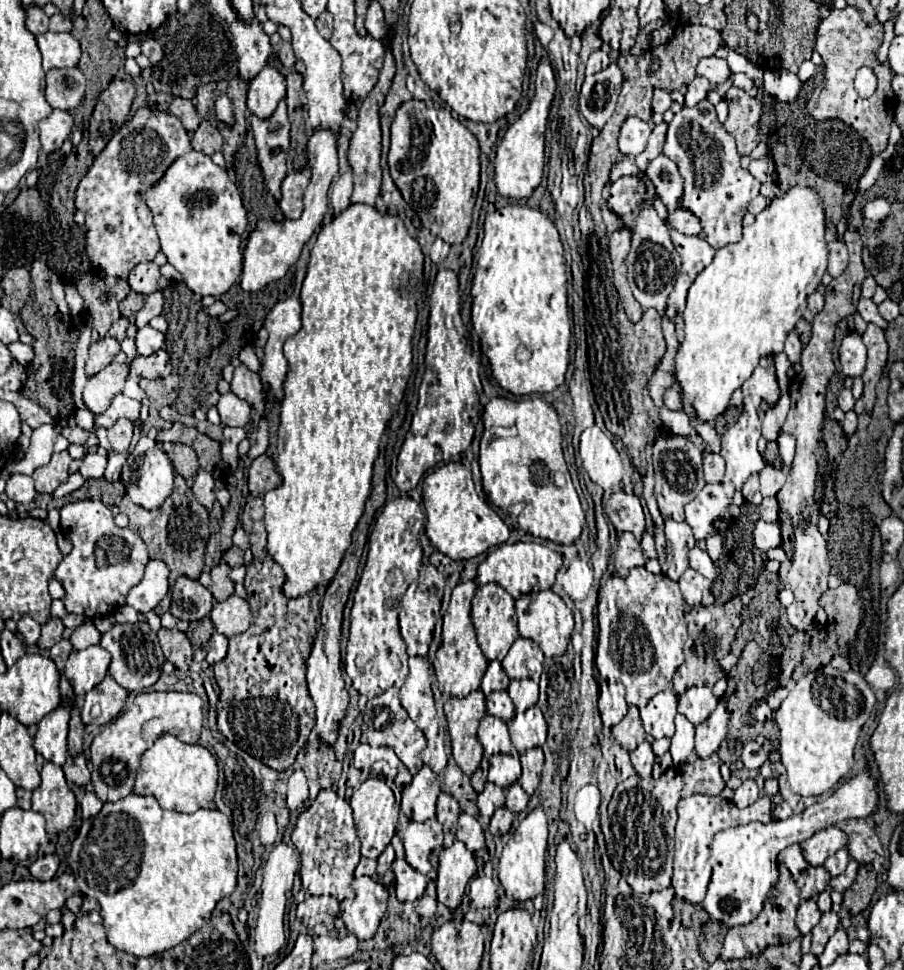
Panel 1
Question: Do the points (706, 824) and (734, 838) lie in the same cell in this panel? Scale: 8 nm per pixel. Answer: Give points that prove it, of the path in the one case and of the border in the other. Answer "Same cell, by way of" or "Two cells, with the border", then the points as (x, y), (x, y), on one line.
Two cells, with the border (708, 886), (712, 873), (710, 856), (714, 836), (718, 832), (735, 828), (736, 826), (743, 826), (750, 824), (750, 822), (767, 824), (773, 819)

